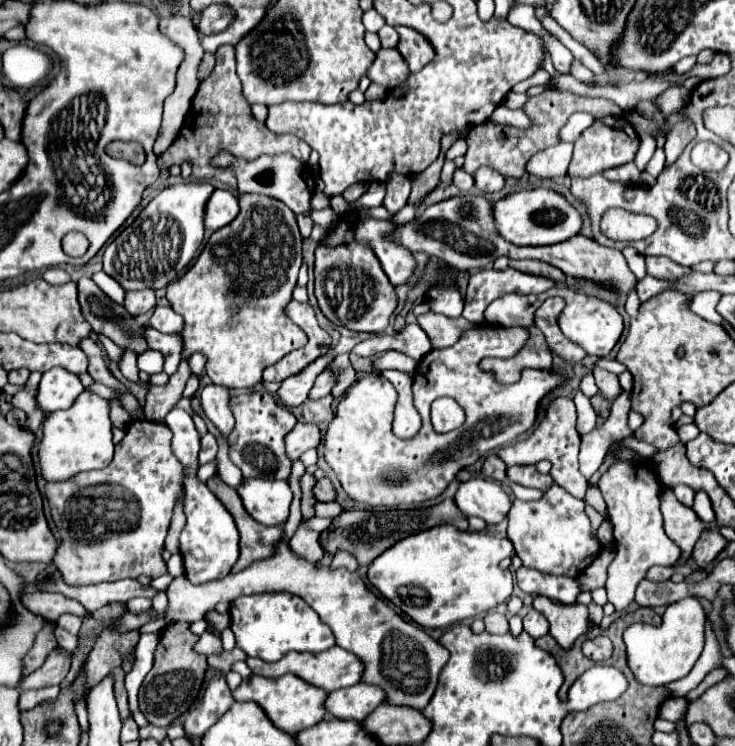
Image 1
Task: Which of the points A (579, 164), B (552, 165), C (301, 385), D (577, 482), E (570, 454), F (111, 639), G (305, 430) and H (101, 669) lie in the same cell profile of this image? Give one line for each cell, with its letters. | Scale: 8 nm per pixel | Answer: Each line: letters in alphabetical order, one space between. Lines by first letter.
A
B
C
D E
F H
G

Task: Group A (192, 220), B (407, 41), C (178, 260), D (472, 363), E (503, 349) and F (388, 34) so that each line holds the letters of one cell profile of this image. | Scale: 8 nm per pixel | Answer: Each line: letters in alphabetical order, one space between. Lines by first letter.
A C
B
D E
F

